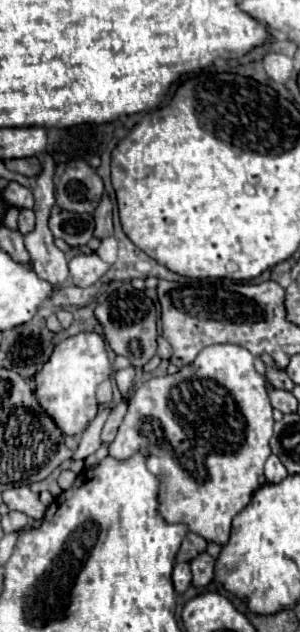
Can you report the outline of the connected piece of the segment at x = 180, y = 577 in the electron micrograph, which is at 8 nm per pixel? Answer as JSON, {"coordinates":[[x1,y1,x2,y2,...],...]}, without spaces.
{"coordinates":[[177,562,173,568,173,586,175,592,185,592,191,584,191,568,189,562]]}

